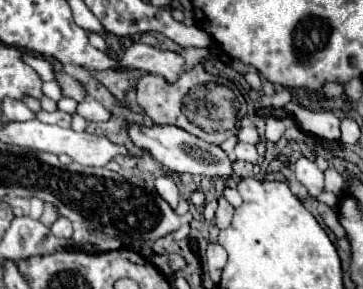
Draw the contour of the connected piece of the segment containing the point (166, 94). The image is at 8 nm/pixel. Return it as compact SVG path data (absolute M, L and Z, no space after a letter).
M196 65L192 71L182 73L176 83L168 83L168 81L166 81L164 77L160 77L160 75L146 75L146 77L140 79L140 83L138 83L138 87L136 87L136 101L138 101L138 105L142 107L142 111L144 111L154 123L160 123L160 125L176 125L176 127L180 127L180 129L184 129L184 131L188 131L188 133L192 133L192 135L204 139L204 141L216 143L216 141L220 141L220 137L222 137L222 135L216 135L216 133L226 133L226 137L230 137L232 131L212 131L212 133L206 133L204 129L200 129L198 125L194 125L192 121L188 121L186 115L182 113L182 99L184 99L184 95L190 91L190 87L192 87L192 85L210 83L210 81L216 81L216 77L212 77L210 73L206 73L202 65Z

